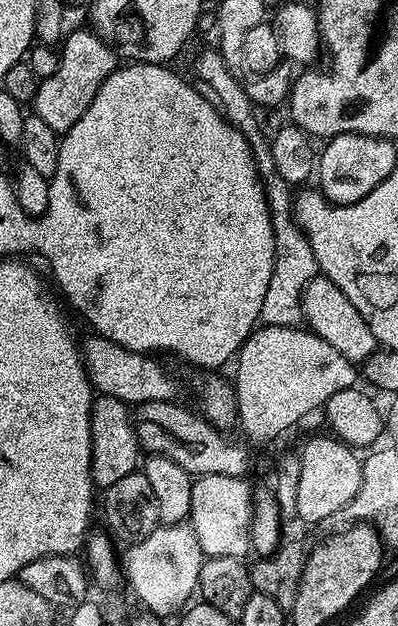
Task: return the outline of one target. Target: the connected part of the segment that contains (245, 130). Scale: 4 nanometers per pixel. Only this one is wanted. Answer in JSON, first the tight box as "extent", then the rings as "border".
{"extent":[195,49,319,327],"border":[[[218,49],[203,50],[195,61],[195,75],[197,79],[209,82],[221,98],[222,113],[235,129],[245,135],[254,157],[258,177],[262,180],[266,193],[266,203],[270,209],[270,219],[273,223],[274,235],[274,265],[273,275],[270,276],[269,288],[265,291],[264,302],[261,307],[260,320],[265,325],[297,327],[302,324],[302,294],[304,287],[318,276],[319,264],[312,247],[309,246],[307,236],[296,224],[294,218],[293,191],[291,186],[281,177],[275,167],[270,138],[265,135],[259,119],[257,109],[249,99],[244,84],[237,81],[227,61],[228,58]]]}

